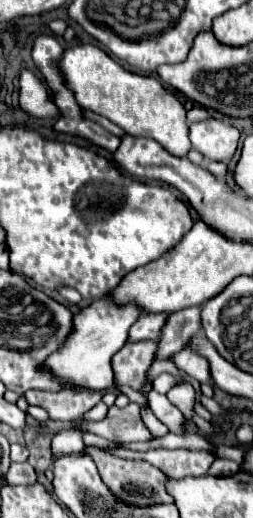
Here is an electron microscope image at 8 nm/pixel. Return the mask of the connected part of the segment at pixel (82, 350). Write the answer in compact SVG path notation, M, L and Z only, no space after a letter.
M91 299L87 303L81 303L73 309L73 329L67 335L65 343L49 355L45 363L39 367L43 373L49 373L55 381L61 385L73 385L75 389L91 389L91 391L117 391L129 397L130 402L136 402L140 407L140 414L143 422L151 433L160 438L168 433L165 425L159 422L151 411L147 400L133 391L131 387L117 385L111 359L113 355L125 345L125 335L129 327L137 321L141 313L133 305L117 307L107 299Z

